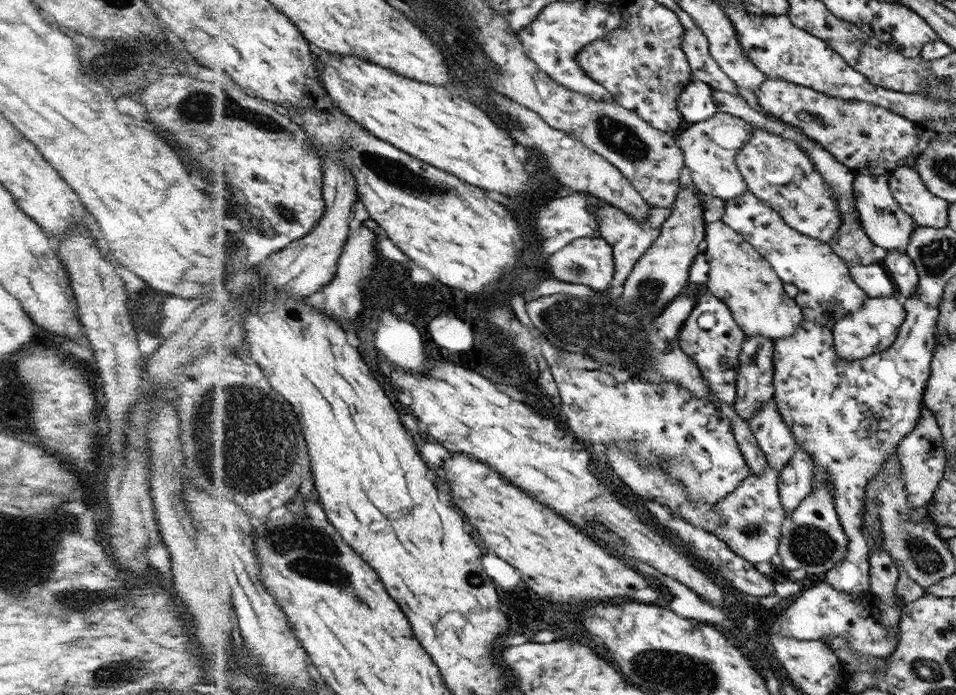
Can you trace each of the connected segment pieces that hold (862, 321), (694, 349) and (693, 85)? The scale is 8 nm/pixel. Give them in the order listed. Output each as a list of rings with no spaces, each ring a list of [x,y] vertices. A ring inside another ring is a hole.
[[[893,294],[869,297],[861,310],[847,314],[833,326],[833,347],[842,360],[858,360],[886,350],[897,340],[897,332],[905,322],[905,305],[900,304]]]
[[[698,295],[694,308],[684,320],[677,334],[679,347],[697,364],[701,378],[711,394],[722,403],[736,402],[736,381],[740,370],[739,354],[745,339],[744,331],[736,324],[730,309],[719,298],[712,295]],[[701,314],[712,314],[715,324],[711,329],[700,328],[696,320]]]
[[[692,80],[680,94],[680,108],[686,123],[694,124],[712,118],[718,112],[712,86],[701,80]]]

